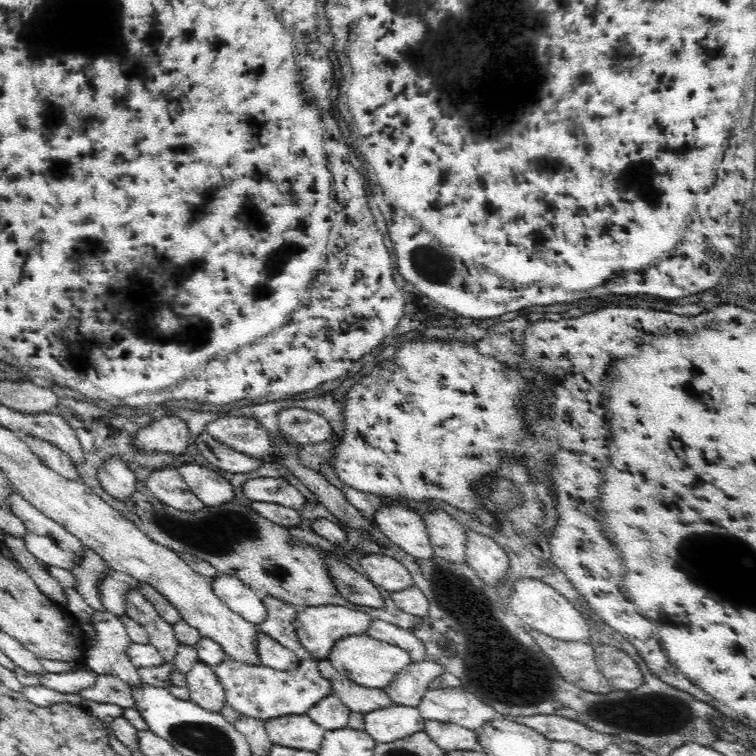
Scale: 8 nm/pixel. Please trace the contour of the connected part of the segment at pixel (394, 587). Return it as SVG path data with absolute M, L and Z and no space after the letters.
M363 553L360 564L366 578L376 588L384 588L390 593L412 585L410 573L394 558L376 553Z

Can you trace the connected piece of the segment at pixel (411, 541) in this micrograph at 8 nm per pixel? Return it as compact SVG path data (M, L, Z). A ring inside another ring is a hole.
M383 506L376 512L375 523L382 534L416 559L433 557L426 525L420 515L402 506Z

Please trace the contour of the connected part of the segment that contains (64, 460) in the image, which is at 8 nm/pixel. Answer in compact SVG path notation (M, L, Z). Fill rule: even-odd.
M27 437L23 441L45 466L68 480L79 480L76 466L62 450L49 442L36 438Z

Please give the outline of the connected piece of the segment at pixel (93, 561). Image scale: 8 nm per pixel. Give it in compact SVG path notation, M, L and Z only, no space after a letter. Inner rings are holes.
M87 549L86 558L82 559L74 570L71 570L72 577L74 577L73 587L94 610L104 610L100 593L98 593L98 582L104 578L104 572L109 569L100 555L92 549Z

